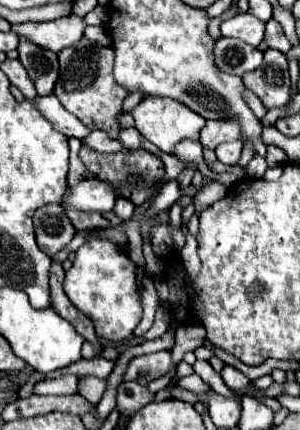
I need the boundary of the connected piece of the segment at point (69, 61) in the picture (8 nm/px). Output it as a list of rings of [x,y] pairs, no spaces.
[[[82,37],[74,47],[66,47],[58,53],[60,75],[54,87],[54,95],[58,101],[74,113],[86,127],[102,129],[112,139],[118,139],[122,125],[118,115],[122,113],[122,103],[128,97],[128,91],[120,87],[112,77],[112,63],[114,63],[114,49],[112,47],[96,47],[98,43],[90,43]]]

